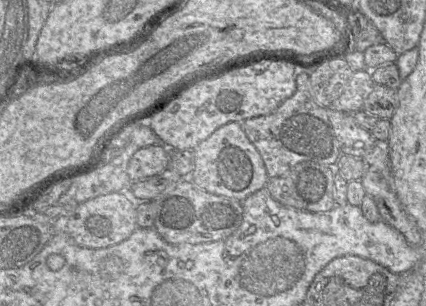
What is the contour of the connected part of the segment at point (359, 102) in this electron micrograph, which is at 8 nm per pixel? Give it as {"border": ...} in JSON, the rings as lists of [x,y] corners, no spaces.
{"border":[[[366,68],[365,70],[355,71],[344,92],[329,108],[346,113],[355,113],[362,110],[365,98],[374,86],[371,70]]]}

